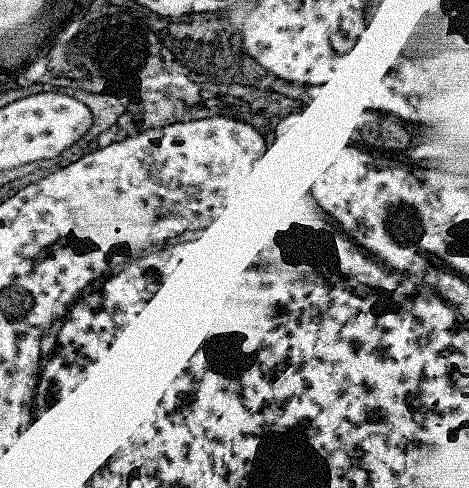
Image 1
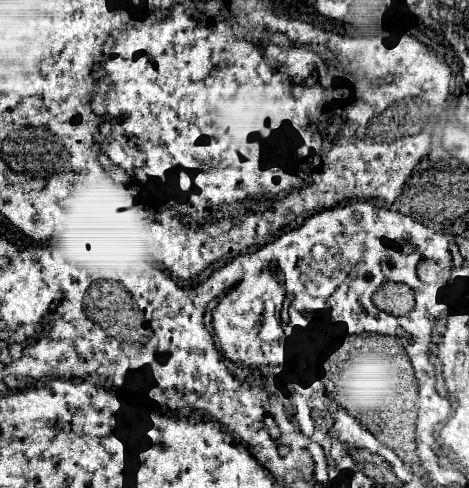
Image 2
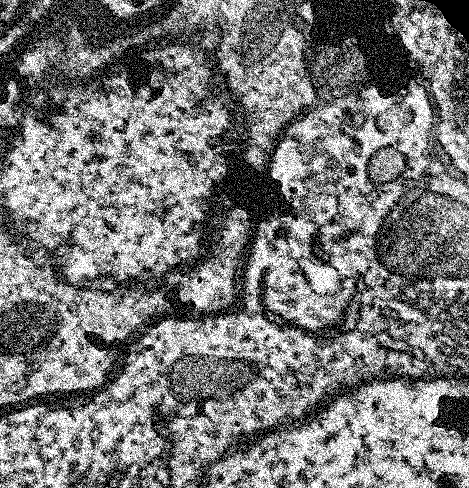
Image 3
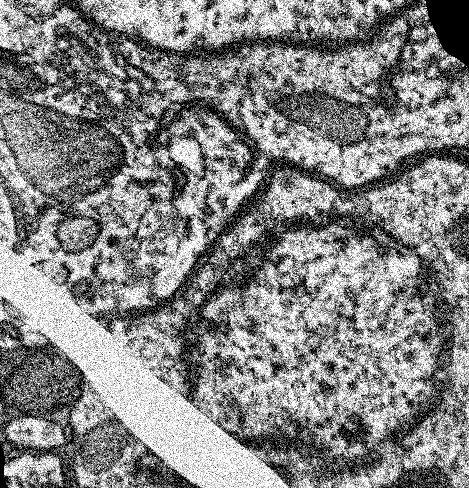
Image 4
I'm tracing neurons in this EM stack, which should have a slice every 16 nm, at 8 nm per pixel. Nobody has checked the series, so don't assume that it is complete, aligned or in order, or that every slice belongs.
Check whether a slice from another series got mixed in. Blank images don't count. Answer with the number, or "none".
1

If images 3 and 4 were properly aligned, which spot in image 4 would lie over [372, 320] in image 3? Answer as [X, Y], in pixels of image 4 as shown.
[153, 104]

